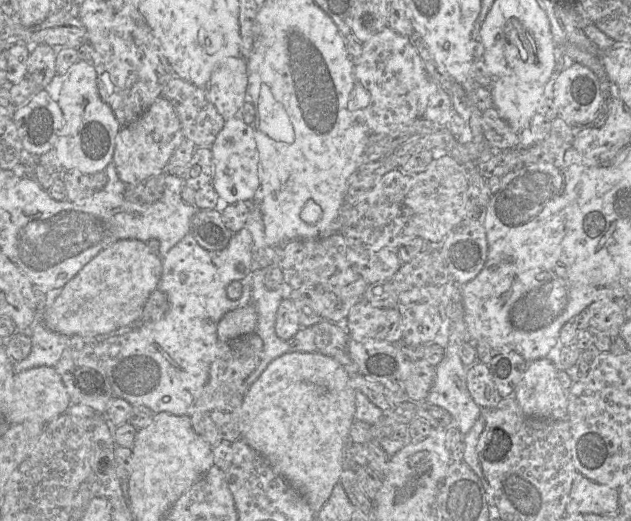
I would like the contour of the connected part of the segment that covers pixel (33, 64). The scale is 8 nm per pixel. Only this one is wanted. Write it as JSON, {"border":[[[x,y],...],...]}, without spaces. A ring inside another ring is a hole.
{"border":[[[47,44],[32,45],[25,78],[44,89],[56,75],[56,49]]]}

